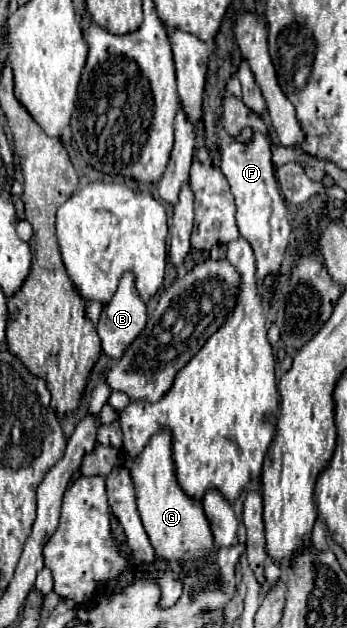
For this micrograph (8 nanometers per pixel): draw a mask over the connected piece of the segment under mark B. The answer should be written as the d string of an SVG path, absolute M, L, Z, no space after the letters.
M124 274L116 294L102 308L96 324L102 340L102 352L110 358L122 358L124 350L146 326L146 304L140 300L134 288L132 274Z

